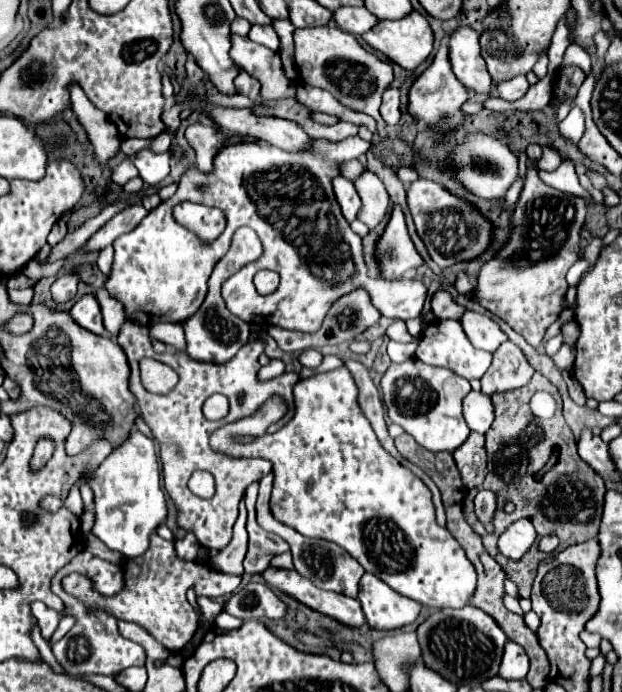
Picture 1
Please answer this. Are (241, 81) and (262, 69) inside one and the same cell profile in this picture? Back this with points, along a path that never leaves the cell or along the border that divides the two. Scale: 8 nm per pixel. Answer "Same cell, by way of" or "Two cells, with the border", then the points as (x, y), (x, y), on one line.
Two cells, with the border (240, 70), (246, 71), (257, 78), (257, 81), (261, 84), (260, 96), (264, 101)

